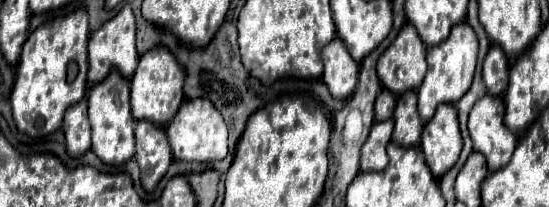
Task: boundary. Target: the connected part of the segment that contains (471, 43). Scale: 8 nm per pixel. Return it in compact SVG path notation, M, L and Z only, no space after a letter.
M467 22L457 24L451 30L449 38L443 40L439 46L427 48L429 70L427 70L427 76L425 76L419 92L417 92L421 120L429 122L439 104L455 104L463 98L463 94L469 90L469 86L473 82L473 74L475 74L475 66L477 66L477 52L479 52L477 36Z

